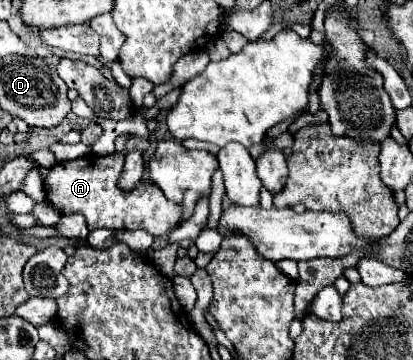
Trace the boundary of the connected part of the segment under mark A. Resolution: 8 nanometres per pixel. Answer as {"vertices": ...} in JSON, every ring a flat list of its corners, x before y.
{"vertices":[[124,153,112,155,84,155,74,161,64,161,52,167,50,175,44,181,48,201,60,213,82,213,86,215,88,229,106,227,112,231,120,229,144,229,150,235,168,235,182,223,182,209,166,199,166,195,154,185,154,181,138,181,138,185,130,191,122,191,118,187,118,179,124,171]]}

